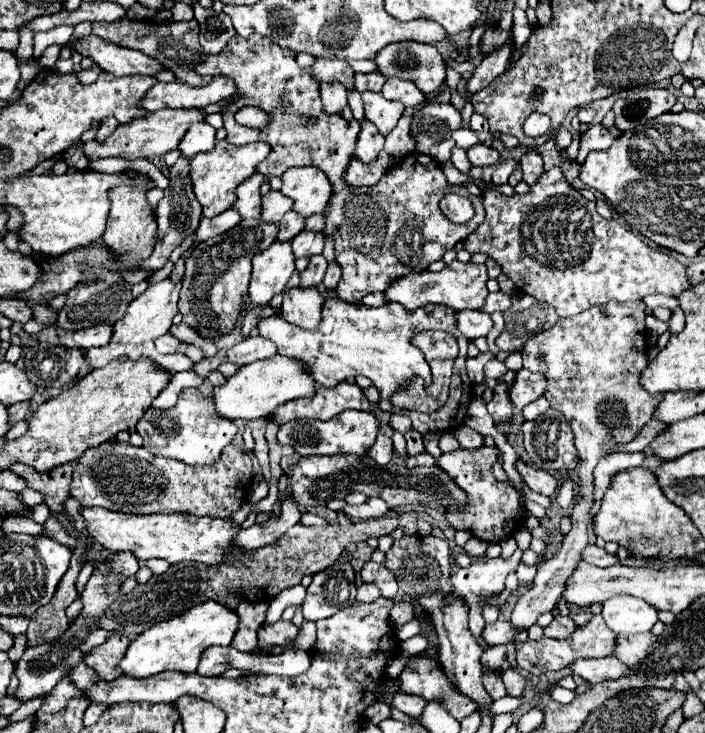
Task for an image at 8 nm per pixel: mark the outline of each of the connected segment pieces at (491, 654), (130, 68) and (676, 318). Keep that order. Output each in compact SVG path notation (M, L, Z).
M510 640L510 644L504 646L494 646L484 650L482 664L498 674L508 668L516 668L516 640Z
M92 34L86 38L78 38L70 48L82 56L90 56L104 72L110 72L114 76L130 76L130 74L152 76L162 70L162 66L154 58L138 50L128 50L118 44L110 44Z
M674 308L672 316L668 320L668 332L678 334L678 332L682 332L682 328L684 328L684 312L682 312L682 308Z

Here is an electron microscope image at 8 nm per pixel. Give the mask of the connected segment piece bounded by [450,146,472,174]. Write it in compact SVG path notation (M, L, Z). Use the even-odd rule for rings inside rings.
M454 146L452 148L452 156L450 156L450 160L452 160L452 164L460 170L460 172L464 172L464 174L468 174L470 172L470 162L468 162L468 158L466 158L466 152L462 150L462 148L458 148L458 146Z

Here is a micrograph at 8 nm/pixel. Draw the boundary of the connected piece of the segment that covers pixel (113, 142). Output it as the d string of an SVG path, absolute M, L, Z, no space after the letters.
M190 108L190 110L162 110L162 112L152 112L146 116L138 116L138 120L130 120L130 124L118 124L118 128L104 140L90 140L82 144L82 150L86 154L88 160L100 160L100 158L124 158L124 160L136 160L136 158L156 158L156 156L164 156L170 150L176 150L176 146L180 144L184 132L188 130L188 126L192 122L200 122L206 116L198 110L198 108Z

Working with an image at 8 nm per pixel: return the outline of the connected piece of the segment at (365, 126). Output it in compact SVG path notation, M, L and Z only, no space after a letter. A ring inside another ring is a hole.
M364 118L356 142L356 158L362 160L364 164L370 164L376 160L382 148L384 148L384 136L378 132L378 128L374 128L374 124L370 124L370 120Z

